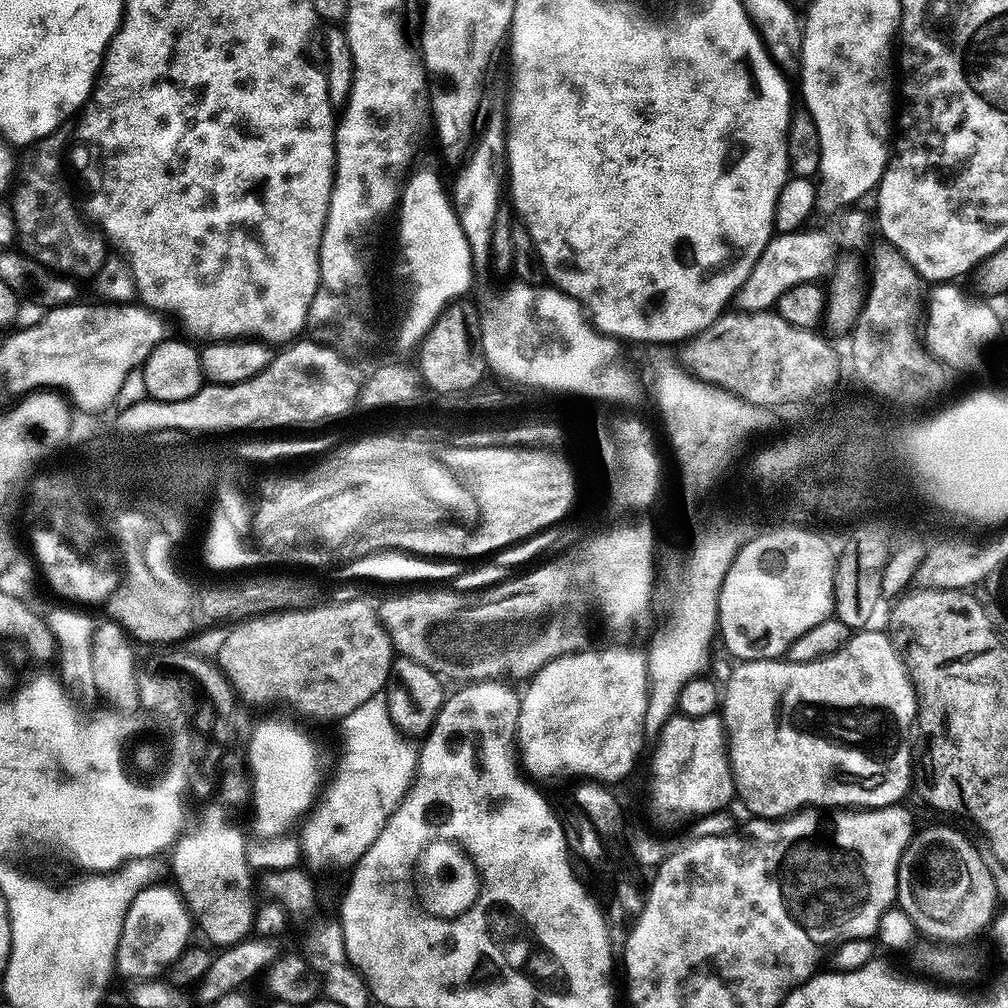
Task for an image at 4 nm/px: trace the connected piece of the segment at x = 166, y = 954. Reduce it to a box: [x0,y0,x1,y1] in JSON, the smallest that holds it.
[115,882,194,982]

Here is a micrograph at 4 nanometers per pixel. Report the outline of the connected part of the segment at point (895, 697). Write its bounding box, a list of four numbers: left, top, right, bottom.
[722,630,918,818]

